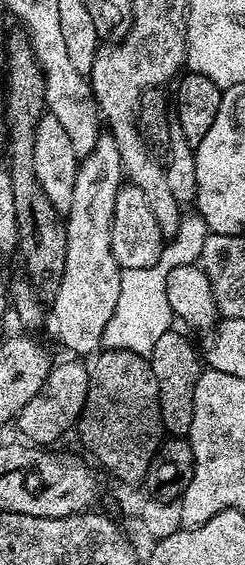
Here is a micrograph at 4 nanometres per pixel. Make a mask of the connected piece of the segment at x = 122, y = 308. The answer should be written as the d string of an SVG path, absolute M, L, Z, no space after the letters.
M163 258L152 268L134 268L120 273L120 292L114 314L106 326L101 345L110 350L126 350L149 355L164 332L171 329L174 315L166 294L166 278L171 270L169 259Z

